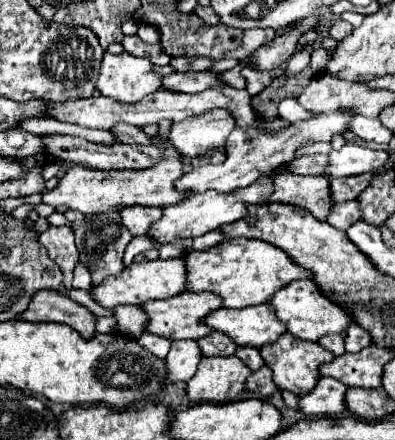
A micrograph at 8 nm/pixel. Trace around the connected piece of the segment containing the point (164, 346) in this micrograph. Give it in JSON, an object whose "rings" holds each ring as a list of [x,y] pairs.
{"rings":[[[146,331],[144,335],[140,335],[140,339],[138,339],[138,343],[142,345],[142,347],[146,347],[150,353],[154,353],[156,357],[160,357],[160,359],[164,359],[166,355],[168,355],[168,351],[170,351],[170,339],[164,339],[162,335],[152,335],[150,331]]]}

